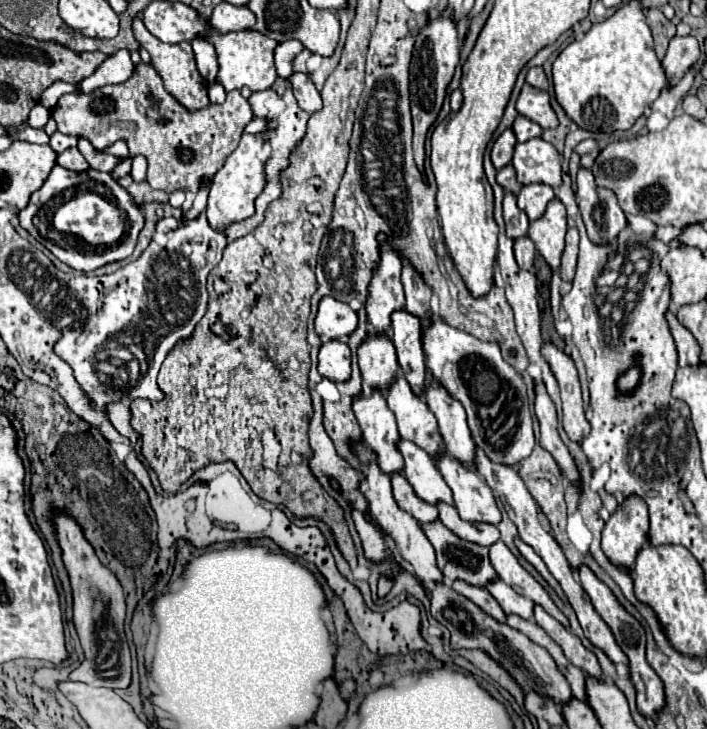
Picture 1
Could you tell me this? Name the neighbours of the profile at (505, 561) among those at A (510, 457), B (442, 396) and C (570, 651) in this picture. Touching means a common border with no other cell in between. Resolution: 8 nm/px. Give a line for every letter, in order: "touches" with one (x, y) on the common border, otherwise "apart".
A: apart
B: apart
C: touches (552, 616)

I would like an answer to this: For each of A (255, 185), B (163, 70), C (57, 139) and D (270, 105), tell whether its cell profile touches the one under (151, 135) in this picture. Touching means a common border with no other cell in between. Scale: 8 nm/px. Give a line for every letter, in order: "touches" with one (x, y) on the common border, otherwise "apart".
A: touches (226, 158)
B: touches (173, 96)
C: touches (67, 134)
D: touches (250, 109)

